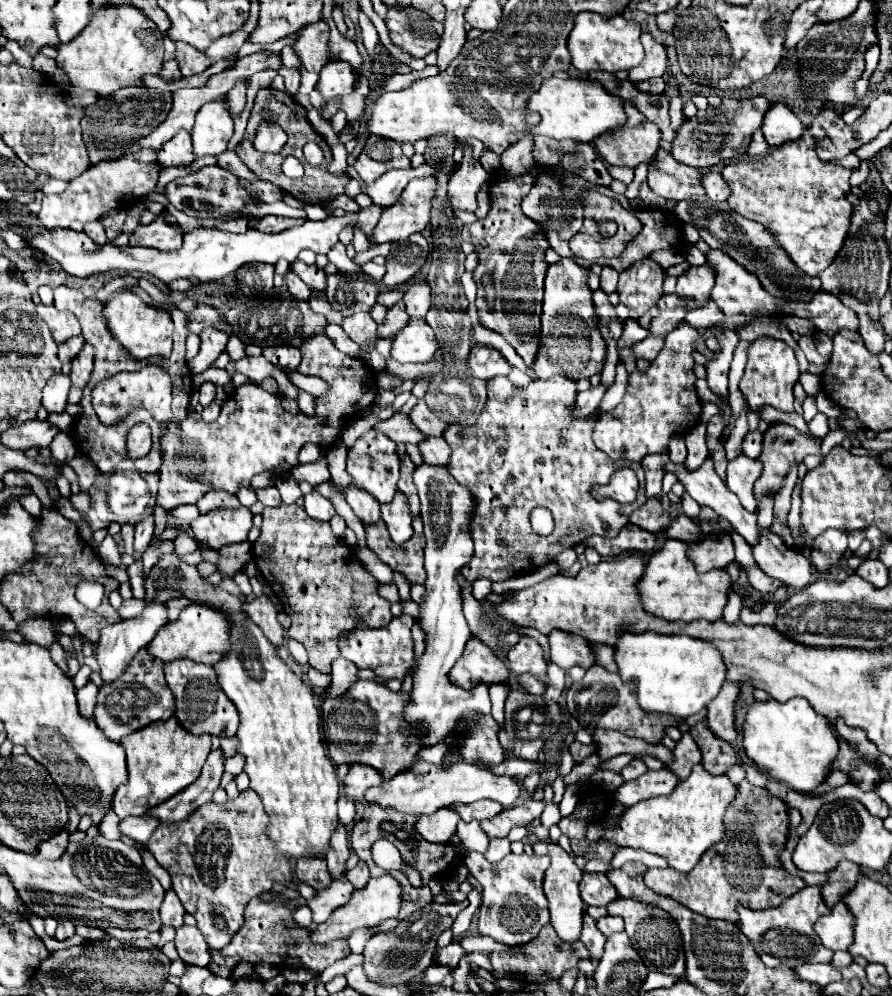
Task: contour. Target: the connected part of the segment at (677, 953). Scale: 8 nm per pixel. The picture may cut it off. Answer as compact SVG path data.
M616 898L608 906L610 916L620 916L626 922L626 932L630 936L630 942L636 946L638 954L642 956L644 964L648 970L658 970L672 974L676 978L684 978L684 948L682 948L682 936L678 930L678 924L674 918L664 912L658 906L644 904L638 900L626 900L626 898Z

